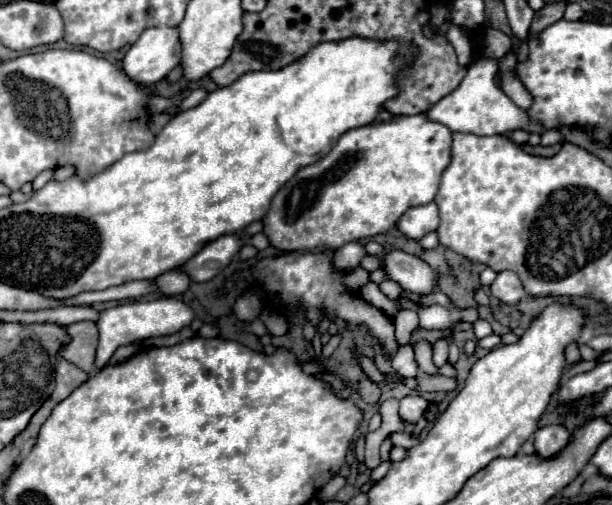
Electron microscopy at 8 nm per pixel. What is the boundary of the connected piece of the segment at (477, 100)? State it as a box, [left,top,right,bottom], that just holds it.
[426,58,548,136]

